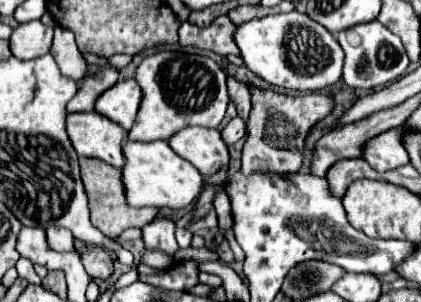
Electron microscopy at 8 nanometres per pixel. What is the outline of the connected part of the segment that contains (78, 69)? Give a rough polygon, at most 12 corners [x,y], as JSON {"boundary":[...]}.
{"boundary":[[54,29],[50,53],[64,77],[82,81],[86,61],[74,35]]}

